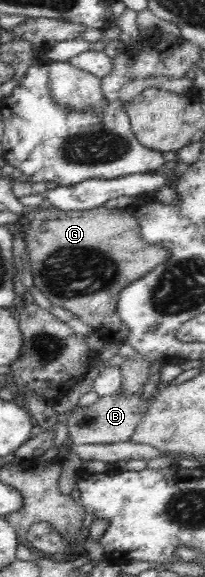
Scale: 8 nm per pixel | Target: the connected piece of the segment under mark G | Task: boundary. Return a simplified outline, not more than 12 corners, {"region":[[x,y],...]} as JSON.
{"region":[[125,209],[18,221],[33,285],[105,341],[118,294],[171,258]]}

